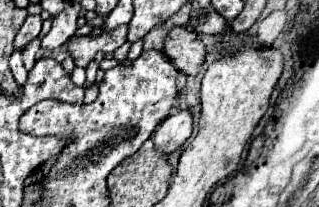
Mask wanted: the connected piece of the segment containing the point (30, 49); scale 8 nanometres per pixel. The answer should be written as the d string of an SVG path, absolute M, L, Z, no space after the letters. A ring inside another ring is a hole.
M33 38L29 44L23 46L23 64L25 64L27 70L33 68L33 64L35 64L35 54L37 54L39 46L41 46L41 40L39 40L39 38Z

